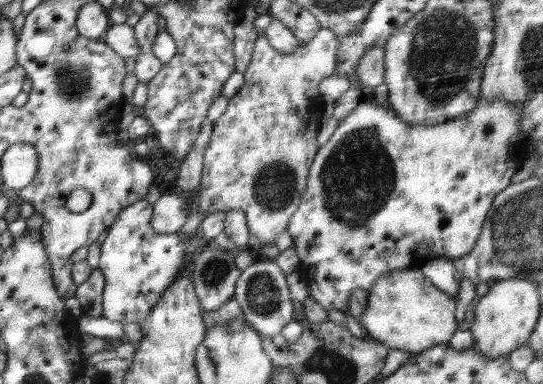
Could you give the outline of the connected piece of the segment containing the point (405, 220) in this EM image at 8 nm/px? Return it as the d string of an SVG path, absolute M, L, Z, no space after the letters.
M366 97L365 100L361 100L357 107L351 110L351 114L340 121L331 139L323 147L318 148L313 163L309 167L307 187L301 196L301 202L287 224L286 232L293 239L293 248L297 251L300 263L309 269L308 295L311 295L328 313L346 312L347 301L353 289L369 292L373 283L387 273L401 271L401 269L420 269L427 262L437 258L454 260L459 256L467 255L475 247L495 196L511 183L512 174L520 167L522 160L527 158L527 148L522 144L523 140L520 137L523 134L518 132L519 118L521 118L521 107L515 107L501 99L499 101L480 99L477 107L465 117L455 117L443 124L409 125L405 124L401 117L397 117L395 111L387 105L377 105L370 97L367 97L367 101Z

